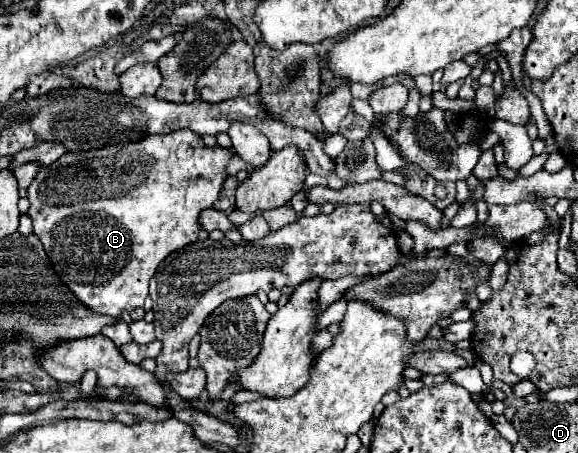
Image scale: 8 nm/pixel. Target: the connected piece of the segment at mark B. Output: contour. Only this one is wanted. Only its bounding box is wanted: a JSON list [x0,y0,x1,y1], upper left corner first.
[27,131,231,319]

